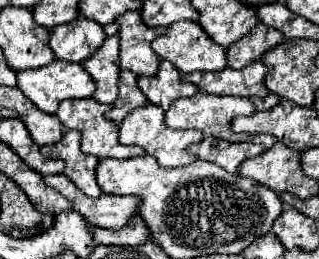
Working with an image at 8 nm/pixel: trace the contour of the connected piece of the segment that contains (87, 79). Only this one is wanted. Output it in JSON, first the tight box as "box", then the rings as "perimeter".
{"box":[18,61,96,113],"perimeter":[[[52,61],[46,67],[40,69],[28,69],[28,71],[20,71],[18,73],[18,89],[44,113],[56,113],[58,103],[64,99],[80,99],[80,97],[92,97],[96,91],[96,83],[92,81],[90,73],[78,65],[78,63],[70,63],[70,61]]]}

